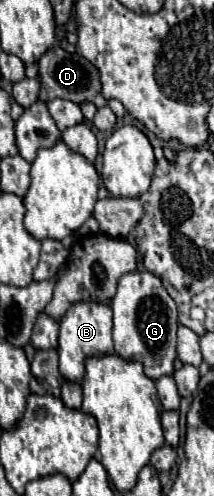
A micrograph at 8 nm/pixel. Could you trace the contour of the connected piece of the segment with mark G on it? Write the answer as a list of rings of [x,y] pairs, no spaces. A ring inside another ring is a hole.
[[[130,272],[118,282],[118,292],[112,300],[114,310],[114,348],[120,358],[140,362],[148,378],[158,380],[174,372],[176,360],[176,330],[178,308],[168,296],[158,276],[150,272]]]

